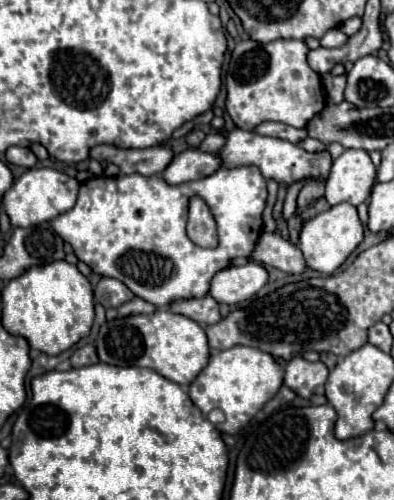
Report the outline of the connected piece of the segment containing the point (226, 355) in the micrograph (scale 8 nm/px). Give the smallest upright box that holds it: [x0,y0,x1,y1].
[188,345,284,433]

